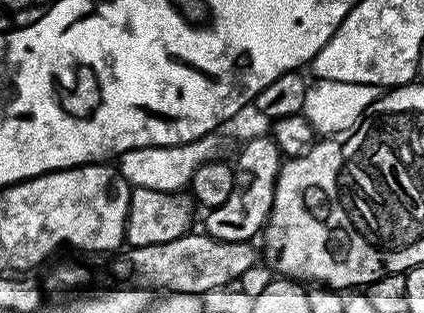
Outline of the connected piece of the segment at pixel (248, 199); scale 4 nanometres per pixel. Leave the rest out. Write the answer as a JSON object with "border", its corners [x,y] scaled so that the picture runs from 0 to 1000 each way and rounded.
{"border":[[[606,435],[587,447],[568,473],[559,511],[550,524],[554,594],[545,594],[545,620],[526,658],[491,668],[481,681],[481,738],[512,767],[540,776],[573,776],[594,770],[597,751],[623,732],[634,674],[644,665],[649,633],[649,581],[663,550],[667,486],[634,435]]]}

